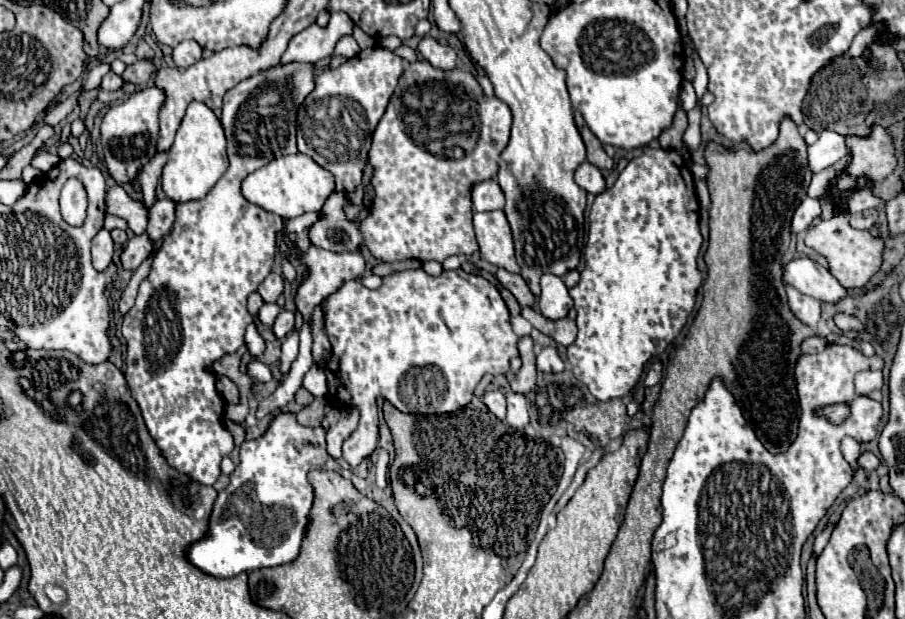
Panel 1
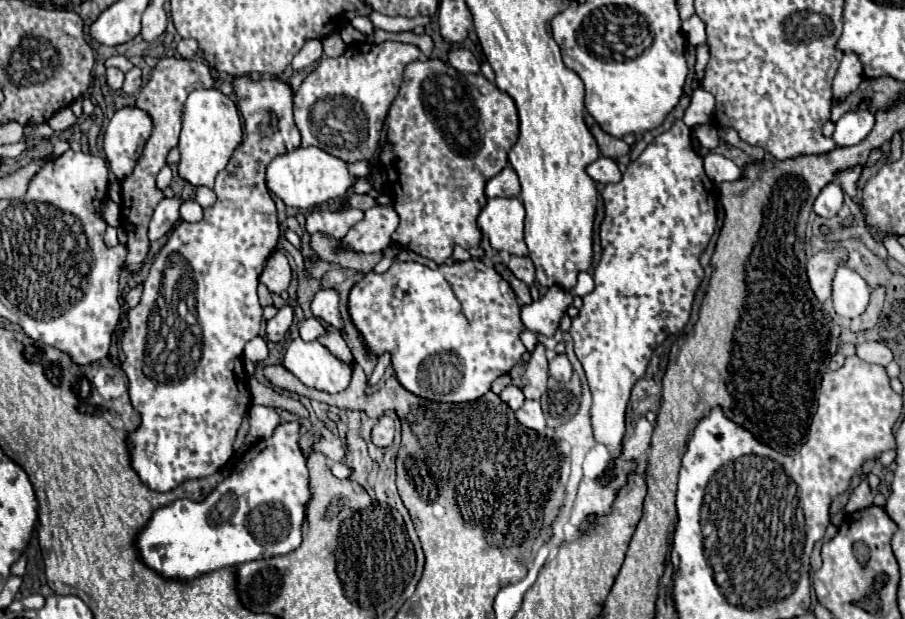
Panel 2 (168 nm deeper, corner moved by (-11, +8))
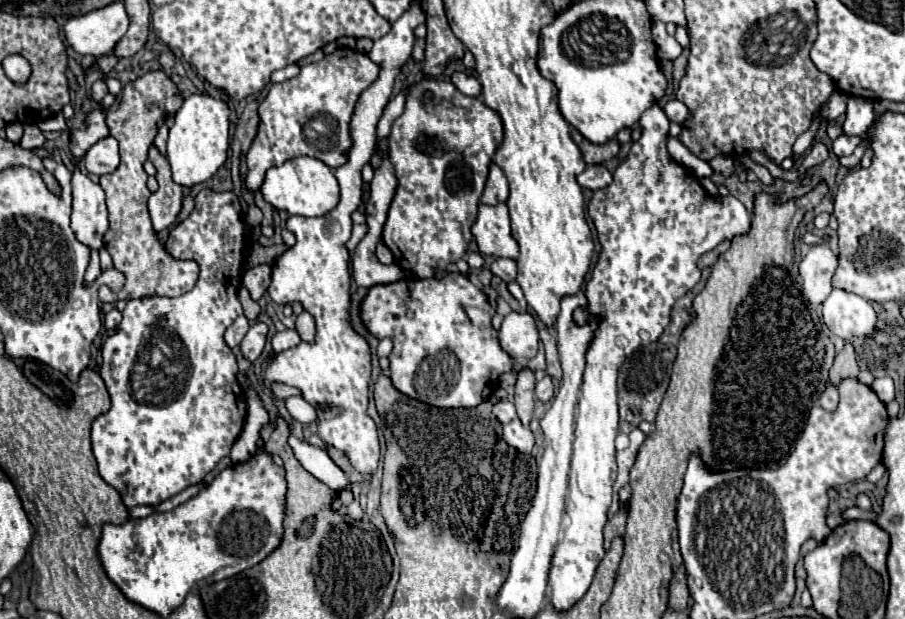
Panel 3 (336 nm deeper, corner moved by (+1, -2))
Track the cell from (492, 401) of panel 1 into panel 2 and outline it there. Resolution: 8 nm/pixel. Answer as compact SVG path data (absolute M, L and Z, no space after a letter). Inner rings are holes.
M512 384L500 394L500 398L502 398L512 410L518 410L518 408L524 404L524 394L522 394L522 390L520 390L518 386L512 386Z

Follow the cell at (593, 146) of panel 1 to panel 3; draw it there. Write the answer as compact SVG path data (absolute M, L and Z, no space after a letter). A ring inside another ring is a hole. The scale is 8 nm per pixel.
M572 128L572 140L578 144L578 148L580 148L580 152L582 152L582 156L584 156L584 160L586 160L588 166L602 164L602 162L614 158L618 154L618 148L620 148L618 142L616 142L616 138L610 140L610 142L606 142L606 144L602 144L602 146L592 144L576 128Z

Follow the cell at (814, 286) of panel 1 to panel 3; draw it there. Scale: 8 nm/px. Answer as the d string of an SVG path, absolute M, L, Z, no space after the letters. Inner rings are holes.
M834 288L824 302L824 322L840 338L870 336L876 324L876 312L868 300Z

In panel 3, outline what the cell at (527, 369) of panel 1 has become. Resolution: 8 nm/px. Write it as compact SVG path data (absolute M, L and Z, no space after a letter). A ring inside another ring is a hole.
M524 366L524 368L518 372L514 406L516 406L518 418L520 418L522 424L526 424L526 426L528 426L528 422L530 422L530 418L532 418L532 408L534 408L534 384L536 384L534 372L532 372L528 366Z

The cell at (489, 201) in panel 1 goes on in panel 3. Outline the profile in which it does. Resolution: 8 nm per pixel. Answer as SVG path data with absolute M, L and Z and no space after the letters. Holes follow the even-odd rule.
M492 164L480 202L494 206L494 204L500 204L500 202L506 202L506 200L508 200L506 176L504 176L504 172L500 172L500 168L496 168L496 164Z

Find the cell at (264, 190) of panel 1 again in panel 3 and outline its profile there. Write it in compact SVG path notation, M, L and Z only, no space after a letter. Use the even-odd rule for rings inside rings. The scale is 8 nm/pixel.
M310 156L292 158L282 166L270 168L260 186L260 192L262 198L268 204L272 204L276 210L288 210L288 214L300 214L300 216L326 214L338 204L338 196L340 196L340 188L334 172L324 162Z

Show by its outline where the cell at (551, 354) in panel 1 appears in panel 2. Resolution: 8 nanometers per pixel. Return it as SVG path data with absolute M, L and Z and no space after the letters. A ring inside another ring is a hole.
M560 354L560 356L554 356L550 360L550 376L558 382L568 382L570 376L572 376L572 364L568 362L566 354Z

